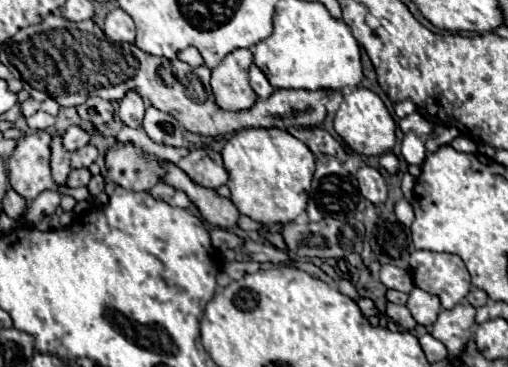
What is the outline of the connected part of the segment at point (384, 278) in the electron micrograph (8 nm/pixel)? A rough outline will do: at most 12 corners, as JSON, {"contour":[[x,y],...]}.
{"contour":[[381,266],[381,282],[399,292],[415,288],[411,274]]}

